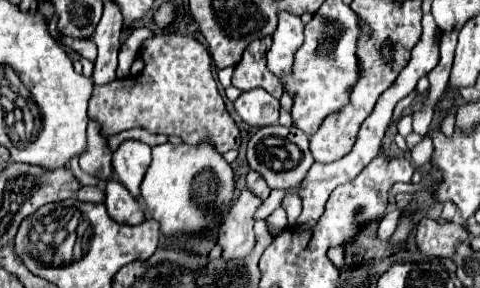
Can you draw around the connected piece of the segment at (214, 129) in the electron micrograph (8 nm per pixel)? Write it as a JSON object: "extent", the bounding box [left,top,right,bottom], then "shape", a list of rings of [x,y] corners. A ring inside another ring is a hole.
{"extent":[87,30,239,154],"shape":[[[175,30],[163,32],[141,44],[139,58],[145,62],[139,76],[93,88],[87,114],[101,126],[103,136],[141,126],[153,134],[179,136],[185,144],[197,144],[201,134],[209,132],[221,154],[239,148],[239,128],[225,108],[211,72],[213,60],[199,40]]]}

